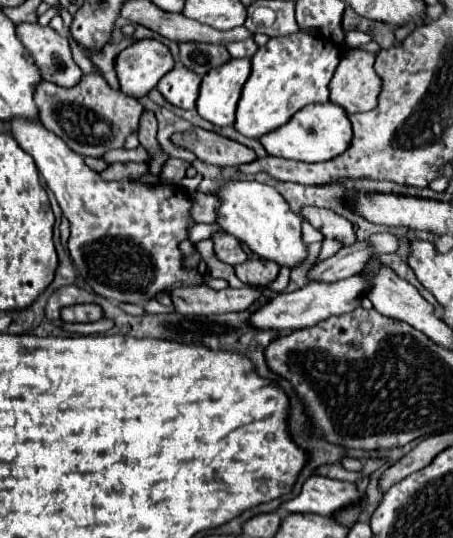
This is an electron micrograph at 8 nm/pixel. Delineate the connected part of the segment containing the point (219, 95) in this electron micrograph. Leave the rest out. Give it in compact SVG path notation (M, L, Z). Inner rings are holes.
M231 59L223 67L209 71L203 77L199 89L197 99L199 115L219 127L233 125L237 113L237 101L249 77L249 69L251 69L249 59Z

